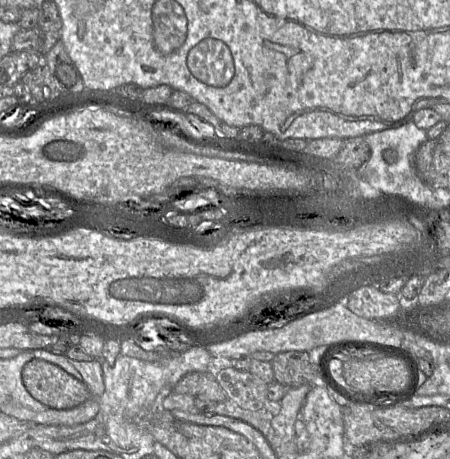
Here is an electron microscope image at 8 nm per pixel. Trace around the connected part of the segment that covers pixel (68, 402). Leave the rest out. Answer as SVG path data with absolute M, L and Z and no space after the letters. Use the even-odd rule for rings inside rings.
M42 359L25 364L22 382L34 399L53 409L71 409L90 398L90 390L83 381Z

